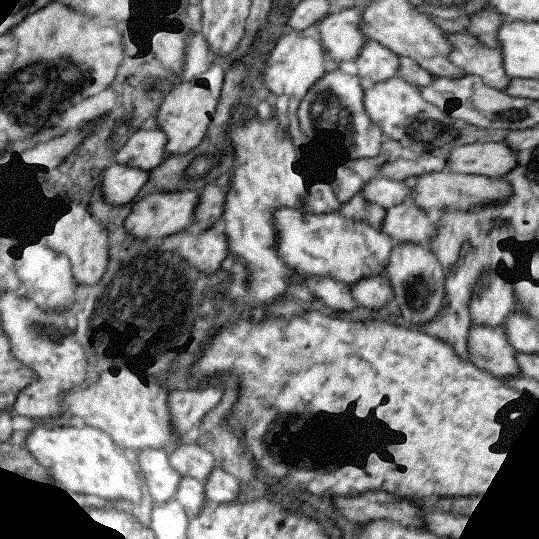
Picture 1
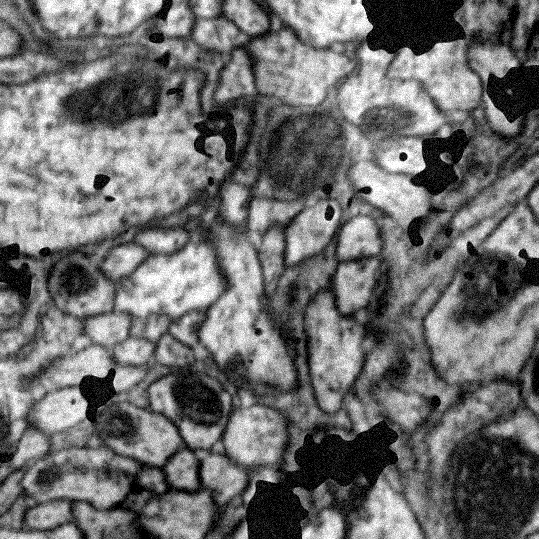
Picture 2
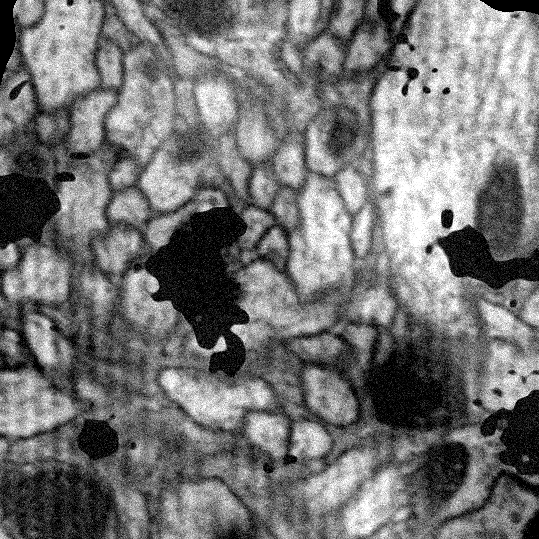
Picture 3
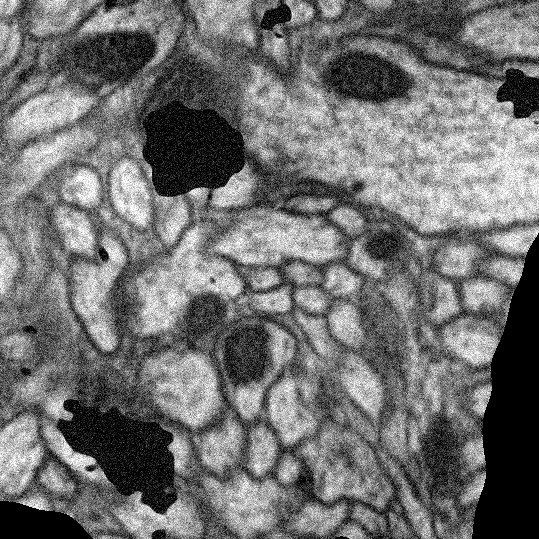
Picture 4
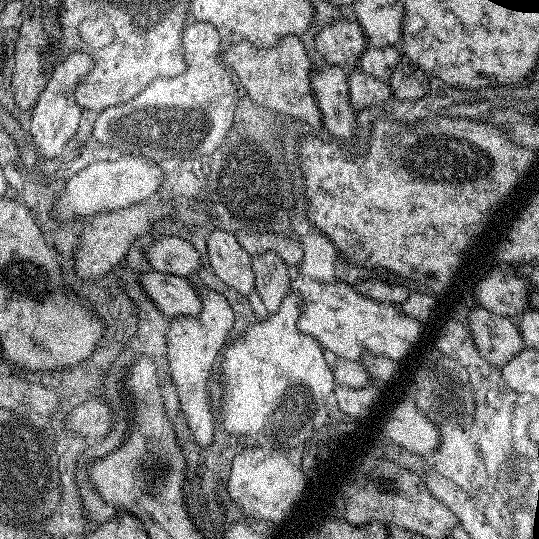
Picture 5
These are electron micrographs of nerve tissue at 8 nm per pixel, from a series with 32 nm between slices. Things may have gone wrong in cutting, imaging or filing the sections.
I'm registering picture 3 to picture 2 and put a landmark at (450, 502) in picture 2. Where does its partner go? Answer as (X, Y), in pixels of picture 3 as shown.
(56, 465)

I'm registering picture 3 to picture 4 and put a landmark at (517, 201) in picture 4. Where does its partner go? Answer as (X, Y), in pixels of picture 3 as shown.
(434, 16)

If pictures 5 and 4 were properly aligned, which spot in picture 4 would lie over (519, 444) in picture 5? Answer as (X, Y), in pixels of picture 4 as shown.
(447, 412)

